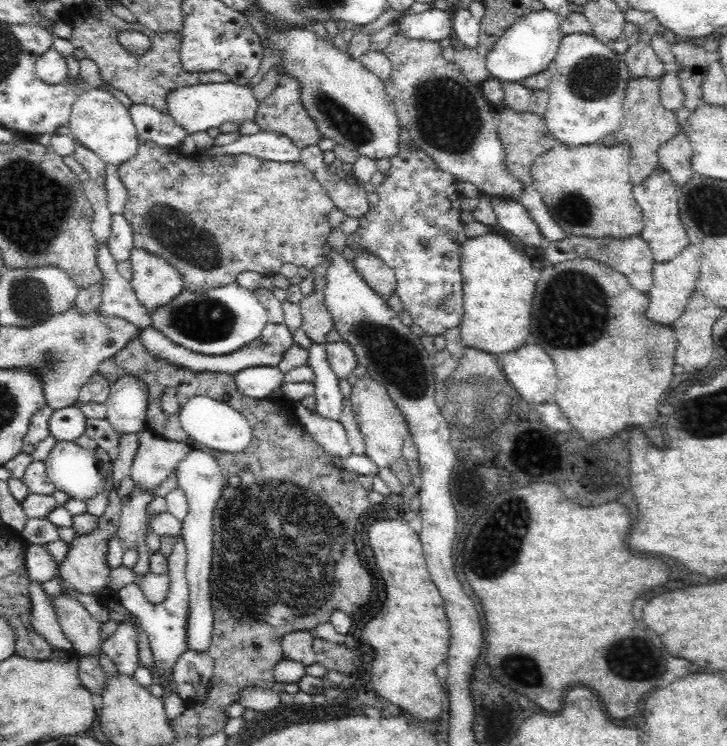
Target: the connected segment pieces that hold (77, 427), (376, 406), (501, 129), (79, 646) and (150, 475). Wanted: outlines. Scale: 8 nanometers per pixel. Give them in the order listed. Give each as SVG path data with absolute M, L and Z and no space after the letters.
M78 404L54 410L49 420L51 435L58 441L75 442L85 434L87 416Z
M368 372L356 378L356 382L351 385L348 399L351 402L354 418L363 434L366 456L374 461L378 468L390 467L394 461L402 457L403 440L410 432L401 410L386 388L378 384Z
M505 107L501 112L495 115L499 139L504 145L505 165L512 176L526 185L532 182L530 176L534 161L545 152L548 152L554 146L560 144L559 140L547 129L543 117L536 115L531 111L518 112L510 107Z
M65 588L58 594L48 596L56 621L62 632L72 641L73 649L79 654L96 656L100 652L100 623L86 610L81 600L76 600Z
M150 430L139 432L138 452L131 464L130 479L147 494L156 494L159 486L176 470L178 463L190 454L191 447L178 441L167 441Z

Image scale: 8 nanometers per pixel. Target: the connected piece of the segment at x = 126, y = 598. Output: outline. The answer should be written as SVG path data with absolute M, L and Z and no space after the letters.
M180 528L180 534L178 534L177 540L172 548L172 552L168 557L168 562L169 562L169 566L168 566L167 573L170 575L169 591L168 594L166 595L166 598L164 598L162 602L158 604L150 604L148 602L144 602L142 599L142 594L140 592L140 589L138 589L138 585L136 584L129 584L128 586L123 586L121 589L118 590L119 601L121 601L121 603L127 608L127 611L129 612L130 615L134 615L139 620L139 623L141 624L141 629L148 635L148 638L150 639L150 646L153 652L153 666L157 668L157 671L154 671L154 669L151 669L151 671L153 672L154 682L156 684L160 684L160 677L158 677L158 672L159 674L164 674L164 672L168 672L168 670L173 670L172 666L174 666L174 662L176 662L176 658L178 658L178 656L182 654L182 651L186 650L187 648L187 624L188 624L188 613L189 613L190 589L189 589L187 578L185 577L185 566L187 563L187 546L184 537L181 535L181 528Z

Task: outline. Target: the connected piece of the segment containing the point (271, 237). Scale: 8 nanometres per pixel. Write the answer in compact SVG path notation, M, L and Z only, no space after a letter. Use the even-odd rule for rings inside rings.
M139 138L138 150L134 156L122 161L117 165L118 177L122 185L126 188L126 202L122 216L126 217L132 230L133 246L138 249L162 258L170 267L180 274L182 280L182 292L202 294L212 288L220 288L223 285L230 285L237 281L237 277L244 270L254 270L267 277L280 274L280 269L284 263L294 264L296 267L304 267L307 270L316 268L323 261L323 247L327 244L332 226L329 223L329 212L335 204L328 196L326 189L321 185L320 180L316 180L313 172L310 172L302 162L278 162L278 164L290 164L286 168L264 168L264 162L272 160L262 160L250 155L217 156L211 160L200 159L197 153L189 159L184 159L178 155L176 147L166 148L158 146L155 142Z

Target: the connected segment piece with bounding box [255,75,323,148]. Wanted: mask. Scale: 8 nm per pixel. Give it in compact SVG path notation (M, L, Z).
M288 75L279 77L276 88L259 102L255 122L260 127L259 130L288 135L299 148L317 145L323 137L316 128L314 120L310 118L300 103L298 81Z

